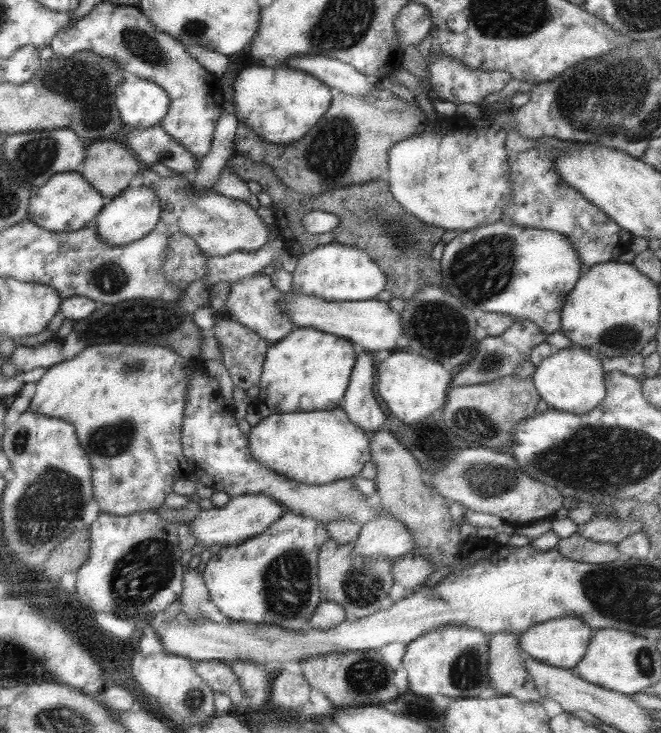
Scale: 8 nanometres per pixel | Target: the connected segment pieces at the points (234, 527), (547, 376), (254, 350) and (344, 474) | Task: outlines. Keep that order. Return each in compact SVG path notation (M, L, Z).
M262 494L256 495L240 495L231 497L228 504L223 507L213 507L211 511L204 511L200 516L196 516L191 523L190 534L196 538L197 544L204 545L204 548L211 546L228 547L244 543L246 540L254 536L266 532L276 520L280 520L286 512L290 512L287 508L283 508L283 504L279 500L274 500L271 496Z
M572 345L567 349L554 350L536 367L533 383L541 399L552 408L570 414L586 414L594 410L606 396L606 372L599 357L586 349Z
M224 318L213 328L234 386L246 391L258 385L270 343L232 319Z
M340 406L338 409L312 412L290 412L271 414L264 417L254 427L246 427L249 451L252 458L258 460L272 472L300 484L328 484L337 480L352 479L360 475L360 470L371 460L370 440L358 428Z

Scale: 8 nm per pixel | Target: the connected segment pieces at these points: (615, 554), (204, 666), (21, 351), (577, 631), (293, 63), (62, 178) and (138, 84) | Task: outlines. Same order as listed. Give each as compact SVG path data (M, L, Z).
M577 533L561 539L556 548L560 555L581 563L604 564L622 558L618 546L611 543L596 543Z
M201 661L195 663L196 674L214 691L228 696L231 702L241 705L243 688L230 664L222 661Z
M55 337L38 347L15 345L14 352L4 357L4 360L12 362L18 373L34 370L34 368L48 368L62 361L60 360L62 343L62 340Z
M566 616L531 626L519 636L521 651L550 666L572 670L586 654L593 630L583 620Z
M302 55L300 57L290 59L290 61L286 61L284 67L304 72L309 76L315 77L317 80L327 84L333 92L354 97L364 97L372 93L373 87L381 87L384 84L383 81L372 83L369 81L368 77L364 76L364 74L360 74L360 72L356 72L352 66L324 56L314 57Z
M79 172L60 173L52 176L46 184L29 189L30 198L27 220L54 233L74 232L86 228L104 208L103 194L88 183Z
M128 77L114 92L115 110L129 128L150 128L161 124L170 98L152 81Z

